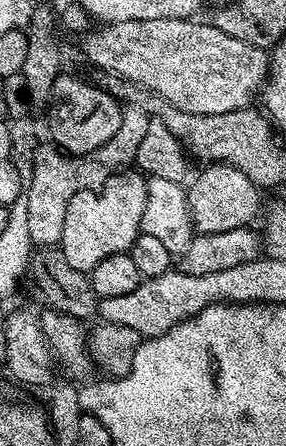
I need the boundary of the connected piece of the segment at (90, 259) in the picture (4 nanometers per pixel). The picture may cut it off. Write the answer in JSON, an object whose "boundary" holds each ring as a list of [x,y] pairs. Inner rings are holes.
{"boundary":[[[134,169],[117,175],[92,191],[81,191],[68,201],[68,213],[64,213],[64,229],[60,250],[68,257],[68,265],[89,273],[104,257],[112,253],[129,252],[132,241],[141,232],[140,217],[144,217],[147,176]]]}

